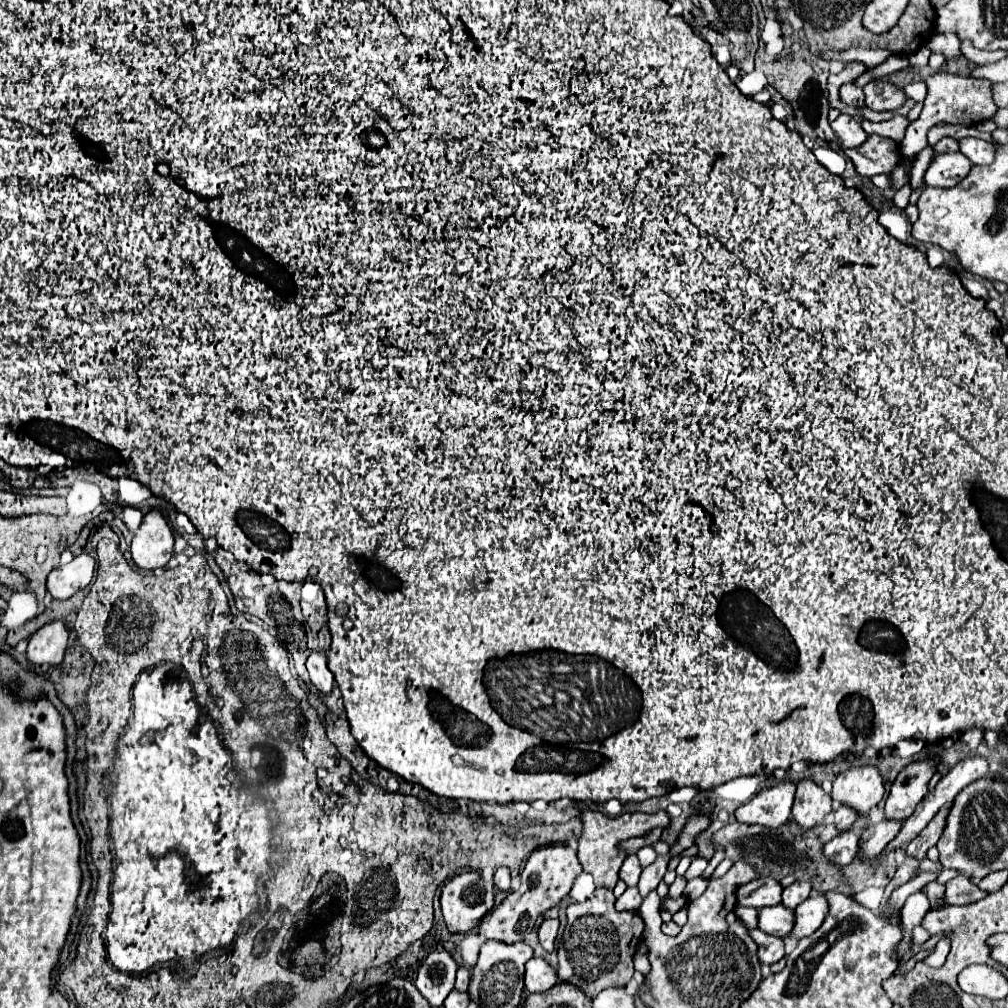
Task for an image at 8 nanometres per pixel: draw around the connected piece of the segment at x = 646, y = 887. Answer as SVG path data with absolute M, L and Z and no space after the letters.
M669 855L655 859L655 863L651 863L649 867L643 869L639 885L637 885L641 897L647 897L651 893L651 889L657 889L657 885L661 883L661 879L663 879L663 875L667 871L667 861L669 861Z

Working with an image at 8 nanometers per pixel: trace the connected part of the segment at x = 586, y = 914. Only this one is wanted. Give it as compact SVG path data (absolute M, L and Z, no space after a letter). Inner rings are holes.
M597 889L593 899L583 901L583 903L573 903L567 907L567 927L565 933L559 941L559 981L571 983L577 989L581 989L585 995L589 995L589 999L593 999L599 991L607 989L607 987L623 987L631 977L633 977L633 961L631 961L631 949L635 955L635 949L641 941L641 933L643 933L643 923L637 917L637 911L623 911L617 913L615 907L615 895L609 889Z

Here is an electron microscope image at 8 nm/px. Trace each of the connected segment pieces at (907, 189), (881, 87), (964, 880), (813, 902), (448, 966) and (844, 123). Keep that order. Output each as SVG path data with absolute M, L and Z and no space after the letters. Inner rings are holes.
M907 181L907 183L905 183L905 185L895 193L895 197L893 197L895 207L905 209L905 207L907 207L907 203L909 203L909 195L911 195L911 183Z
M871 81L863 87L865 103L873 111L895 111L903 105L905 93L889 81Z
M957 875L955 879L947 881L945 888L945 900L949 905L969 905L987 895L967 875Z
M811 893L807 901L803 901L799 907L795 907L795 927L791 929L791 935L785 939L803 939L817 931L817 927L823 923L827 915L827 901L821 893Z
M431 951L421 963L415 987L433 1005L441 1007L455 985L457 963L447 951Z
M845 113L839 115L831 123L831 127L837 133L837 137L839 137L843 147L859 147L867 139L867 133L861 129L859 119L855 119L851 115L845 115Z

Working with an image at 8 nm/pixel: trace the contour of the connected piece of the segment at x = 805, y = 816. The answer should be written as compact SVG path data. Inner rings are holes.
M813 781L797 783L791 819L803 829L813 829L831 813L831 797Z

